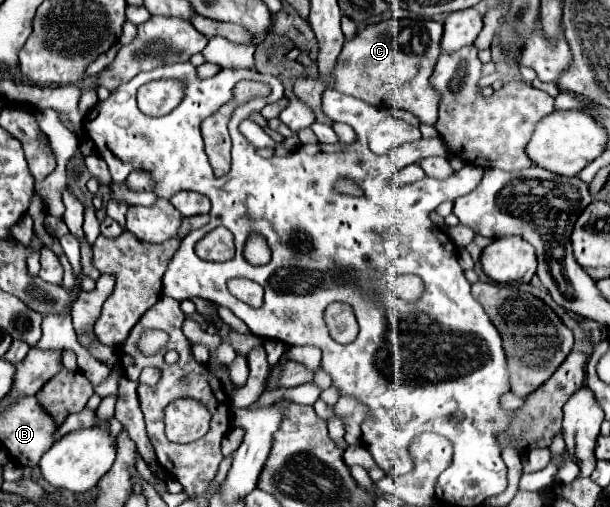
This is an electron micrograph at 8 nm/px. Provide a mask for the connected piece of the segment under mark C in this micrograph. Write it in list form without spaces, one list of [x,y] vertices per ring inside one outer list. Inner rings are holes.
[[[390,18],[390,20],[382,20],[378,24],[370,24],[364,30],[356,32],[356,36],[352,40],[346,40],[342,46],[342,52],[334,64],[332,70],[332,82],[328,84],[322,76],[310,78],[310,76],[302,76],[298,78],[298,82],[294,84],[294,94],[304,100],[316,114],[316,122],[324,122],[324,124],[332,124],[326,114],[322,112],[322,94],[328,88],[336,88],[342,94],[352,94],[354,98],[360,98],[376,108],[388,106],[388,108],[404,108],[408,112],[412,112],[422,124],[436,124],[438,118],[438,92],[430,86],[430,76],[432,70],[436,66],[436,58],[440,54],[440,38],[442,38],[442,24],[436,20],[408,20],[408,18]]]

